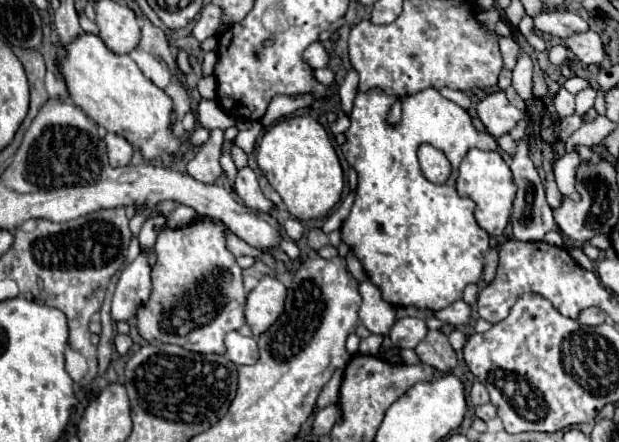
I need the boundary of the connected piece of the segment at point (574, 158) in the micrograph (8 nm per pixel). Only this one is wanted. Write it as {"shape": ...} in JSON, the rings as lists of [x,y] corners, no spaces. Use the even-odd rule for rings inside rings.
{"shape":[[[558,141],[556,145],[556,151],[562,153],[562,157],[556,161],[554,165],[554,177],[556,177],[556,185],[560,189],[562,195],[568,195],[568,197],[578,197],[576,189],[574,189],[574,173],[576,173],[576,167],[580,165],[580,155],[578,151],[574,149],[572,153],[564,153],[564,143]]]}

